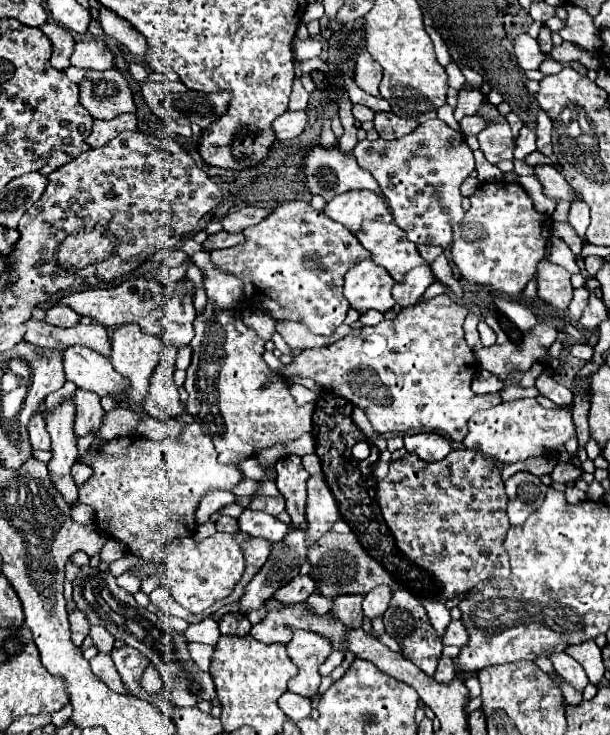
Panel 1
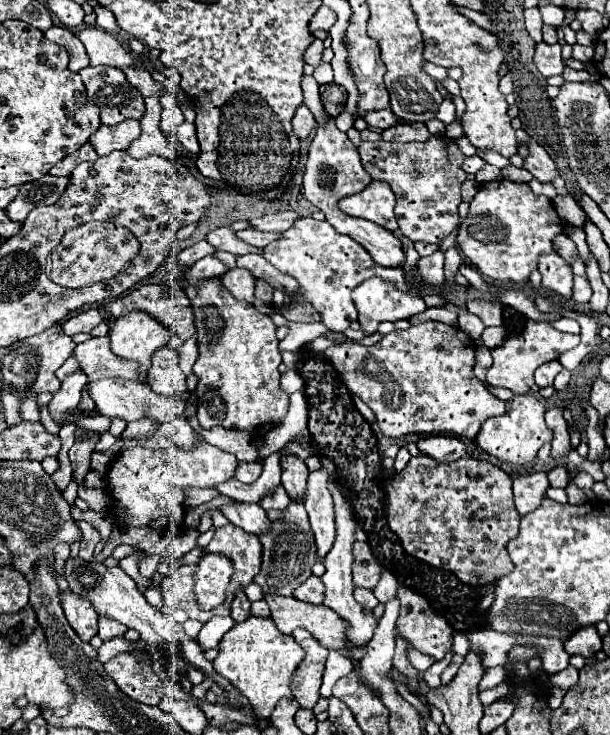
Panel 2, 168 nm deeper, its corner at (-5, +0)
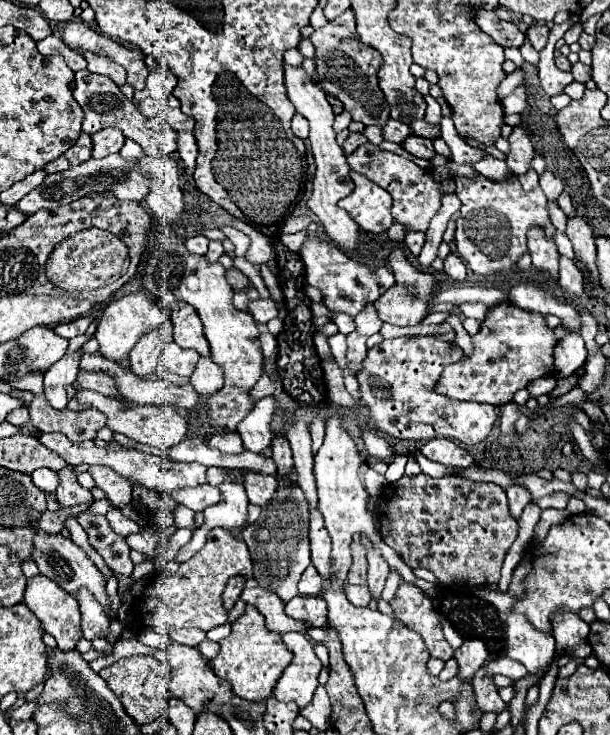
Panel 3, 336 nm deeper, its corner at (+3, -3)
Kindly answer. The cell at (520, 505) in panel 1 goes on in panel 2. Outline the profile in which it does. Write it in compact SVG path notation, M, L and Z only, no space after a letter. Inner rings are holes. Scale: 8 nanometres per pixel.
M531 473L527 477L513 479L513 493L515 493L517 513L527 515L527 513L535 511L541 505L547 489L549 489L547 473Z

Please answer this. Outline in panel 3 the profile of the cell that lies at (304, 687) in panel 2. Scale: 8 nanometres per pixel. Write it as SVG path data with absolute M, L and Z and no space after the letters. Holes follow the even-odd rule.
M283 634L283 644L293 652L293 660L281 674L273 696L281 702L295 702L299 708L305 708L317 690L321 662L313 652L313 642L305 634Z

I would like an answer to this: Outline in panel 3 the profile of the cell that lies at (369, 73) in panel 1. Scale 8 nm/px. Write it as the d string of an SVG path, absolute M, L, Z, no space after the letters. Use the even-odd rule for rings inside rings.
M345 10L333 22L327 22L323 28L315 30L309 40L315 46L313 60L317 68L317 82L321 84L323 92L341 100L343 108L353 116L355 122L363 122L365 126L385 126L389 120L389 104L377 80L377 72L381 68L381 54L359 40L353 10Z

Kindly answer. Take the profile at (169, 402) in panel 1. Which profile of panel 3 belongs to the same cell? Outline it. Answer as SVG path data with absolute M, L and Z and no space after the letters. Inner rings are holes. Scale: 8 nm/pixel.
M153 328L153 332L141 336L137 346L133 346L133 350L129 352L131 370L137 376L153 374L157 368L157 358L161 354L161 348L163 348L163 338L159 334L159 328Z

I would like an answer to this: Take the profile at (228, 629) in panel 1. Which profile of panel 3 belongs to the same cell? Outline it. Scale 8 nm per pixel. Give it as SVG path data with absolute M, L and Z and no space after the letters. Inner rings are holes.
M233 576L227 586L225 586L225 592L223 592L223 604L227 610L231 610L235 606L235 602L239 600L241 596L241 590L245 586L245 578L243 576Z

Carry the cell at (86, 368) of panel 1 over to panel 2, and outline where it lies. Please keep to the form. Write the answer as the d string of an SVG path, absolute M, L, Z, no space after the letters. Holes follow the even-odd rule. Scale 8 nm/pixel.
M109 377L109 379L99 379L87 383L87 393L97 405L97 411L105 417L121 417L125 421L137 421L141 417L151 417L159 423L167 423L175 417L179 417L185 411L185 403L177 397L167 397L167 395L157 395L147 383L139 381L129 381L121 377Z

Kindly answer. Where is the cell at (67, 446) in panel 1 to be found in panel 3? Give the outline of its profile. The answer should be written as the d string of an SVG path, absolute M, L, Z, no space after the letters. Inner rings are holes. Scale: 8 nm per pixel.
M81 350L65 354L57 364L53 364L45 372L45 396L49 404L57 410L63 410L67 406L67 386L77 378L81 356L83 356Z

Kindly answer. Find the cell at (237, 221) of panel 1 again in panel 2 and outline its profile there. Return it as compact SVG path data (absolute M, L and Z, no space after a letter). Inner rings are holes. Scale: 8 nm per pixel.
M279 211L279 213L267 213L263 217L249 219L249 225L259 231L285 231L293 225L293 221L299 217L295 211Z

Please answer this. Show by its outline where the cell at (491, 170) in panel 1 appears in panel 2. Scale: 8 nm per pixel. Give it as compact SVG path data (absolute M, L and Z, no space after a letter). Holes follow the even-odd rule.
M473 155L473 157L467 157L467 159L465 159L463 169L465 169L465 173L475 175L475 173L477 173L477 171L481 171L485 165L487 165L487 163L485 163L479 155Z

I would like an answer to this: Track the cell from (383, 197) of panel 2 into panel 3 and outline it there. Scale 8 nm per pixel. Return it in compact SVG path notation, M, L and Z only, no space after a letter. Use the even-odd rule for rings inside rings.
M351 170L351 180L355 182L355 190L339 200L339 206L359 224L361 230L371 234L383 234L391 228L391 196L379 188L369 178Z

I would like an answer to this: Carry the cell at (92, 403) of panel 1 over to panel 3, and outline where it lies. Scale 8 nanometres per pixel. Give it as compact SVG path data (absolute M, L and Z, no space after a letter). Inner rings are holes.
M67 466L59 472L59 488L55 490L55 498L61 506L77 506L77 504L87 504L93 502L93 496L89 490L81 488L77 482L77 476L73 474L73 466Z

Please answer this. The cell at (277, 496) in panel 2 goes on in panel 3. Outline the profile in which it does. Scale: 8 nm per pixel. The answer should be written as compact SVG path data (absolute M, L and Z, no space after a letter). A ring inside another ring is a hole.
M247 472L245 480L243 480L243 486L245 486L245 492L247 492L251 504L265 506L277 490L277 480L273 476Z

